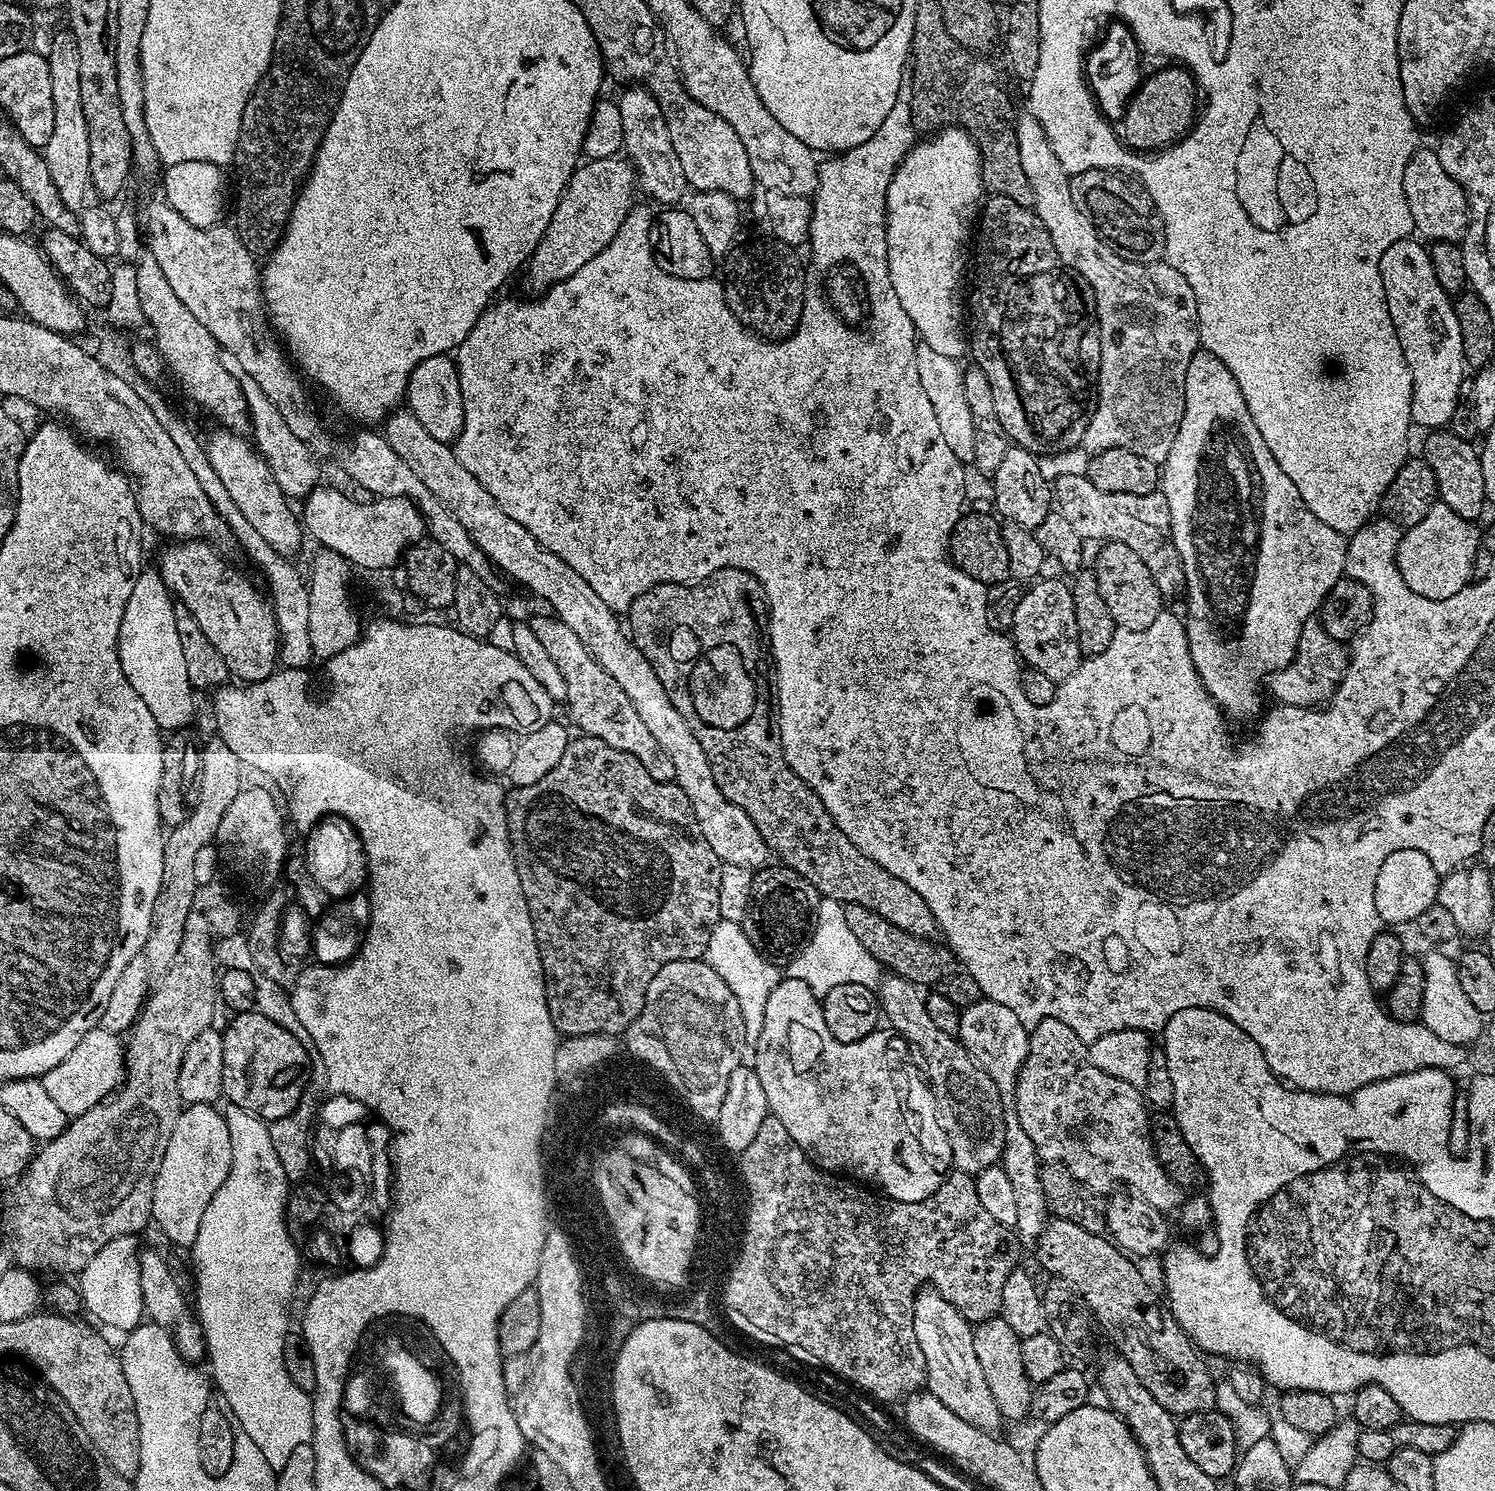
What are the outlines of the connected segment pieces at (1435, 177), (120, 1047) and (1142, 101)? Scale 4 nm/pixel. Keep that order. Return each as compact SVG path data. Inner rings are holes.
M1421 147L1412 155L1410 162L1406 162L1402 190L1406 194L1406 206L1410 206L1412 227L1417 233L1421 232L1419 235L1425 241L1441 240L1451 244L1463 241L1470 219L1468 196L1464 193L1464 187L1446 174L1446 166L1442 166L1438 154L1431 147Z
M97 1026L88 1031L86 1038L82 1038L70 1054L66 1054L63 1062L43 1076L42 1083L46 1094L50 1094L50 1099L62 1109L62 1114L75 1118L86 1114L86 1110L98 1106L102 1098L116 1091L123 1084L125 1075L125 1041L117 1033Z
M1168 66L1143 79L1124 111L1120 129L1125 145L1133 151L1156 152L1177 143L1196 118L1198 86L1192 73L1182 66Z

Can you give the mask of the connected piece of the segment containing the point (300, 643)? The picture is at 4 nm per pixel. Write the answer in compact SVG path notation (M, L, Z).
M261 529L252 531L252 540L248 540L246 556L264 570L268 578L270 603L276 614L276 630L278 633L278 660L285 668L308 668L313 663L312 647L310 646L310 594L306 576L299 572L289 557L276 552L266 542Z

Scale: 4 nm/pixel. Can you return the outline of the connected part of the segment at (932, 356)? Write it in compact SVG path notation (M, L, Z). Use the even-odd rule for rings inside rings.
M923 342L916 345L916 380L922 382L924 396L930 398L930 406L934 406L934 415L938 417L946 442L950 446L954 458L968 466L974 458L974 417L970 415L970 402L966 402L965 387L962 386L964 368L960 360L946 358L946 354L937 354Z

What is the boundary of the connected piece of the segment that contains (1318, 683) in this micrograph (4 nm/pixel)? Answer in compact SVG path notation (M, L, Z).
M1310 618L1302 626L1296 652L1285 663L1288 665L1272 673L1272 692L1280 704L1289 704L1295 708L1323 705L1331 701L1340 681L1344 679L1349 659L1349 649L1341 641L1330 638L1319 619Z

